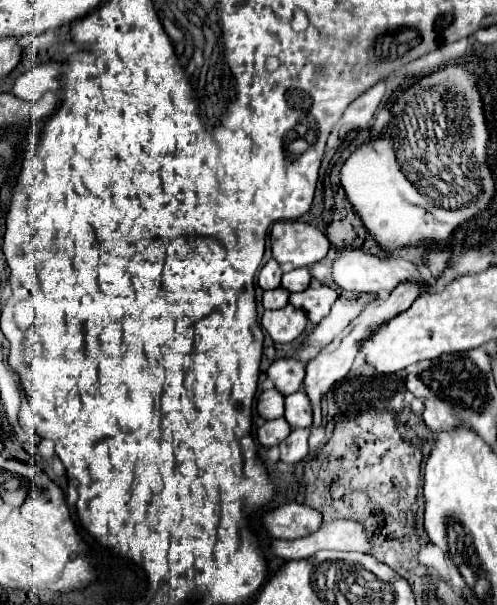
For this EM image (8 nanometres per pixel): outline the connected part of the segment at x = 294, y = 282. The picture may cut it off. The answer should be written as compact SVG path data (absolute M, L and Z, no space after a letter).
M293 269L293 271L289 271L289 273L285 273L283 275L283 283L281 283L281 287L285 287L287 291L305 291L307 287L309 287L309 281L311 281L311 277L309 277L309 269Z

